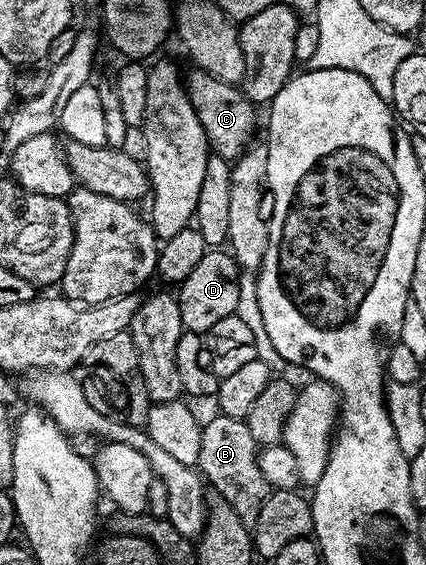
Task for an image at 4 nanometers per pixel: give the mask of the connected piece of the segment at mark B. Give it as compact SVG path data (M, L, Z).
M214 415L210 422L207 420L202 426L197 468L205 484L219 493L228 507L240 515L241 521L251 527L256 519L260 519L260 509L272 492L268 479L264 479L264 471L260 471L259 452L260 446L252 439L252 431L248 431L243 418Z

